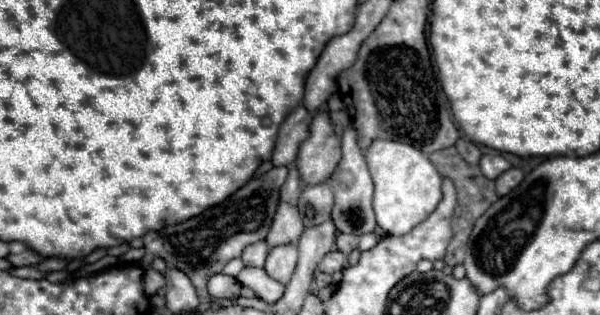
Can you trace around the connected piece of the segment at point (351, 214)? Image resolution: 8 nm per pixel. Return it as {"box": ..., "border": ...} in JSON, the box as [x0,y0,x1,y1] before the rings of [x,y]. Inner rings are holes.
{"box":[331,125,377,235],"border":[[[353,125],[345,127],[343,139],[341,139],[341,149],[343,149],[343,157],[341,157],[337,169],[331,175],[333,193],[335,193],[335,205],[333,205],[333,211],[331,211],[333,223],[341,233],[355,233],[355,235],[371,233],[377,227],[375,213],[373,213],[373,207],[371,207],[373,179],[371,179],[371,175],[367,171],[363,151],[357,145],[357,131],[353,129]]]}

